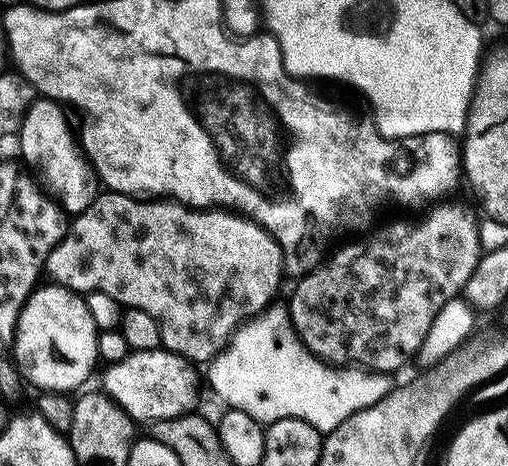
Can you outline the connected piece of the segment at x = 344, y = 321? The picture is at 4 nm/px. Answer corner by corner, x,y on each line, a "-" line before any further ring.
445,200
438,202
443,202
443,204
428,209
419,220
390,220
387,224
380,225
379,228
372,229
371,227
365,233
367,236
363,240
354,240
351,244
336,249
334,253
331,251
313,270
307,272
295,283
298,285
295,286
294,293
290,296
290,304
288,303
290,321
294,324
302,345
313,356
317,356
319,360
331,366
353,366
361,370
369,370
374,374
394,374
397,368
404,367
409,360
413,361
417,357
420,346
428,338
428,330
432,330
432,324
436,322
436,316
440,314
440,310
444,310
448,301
455,299
465,289
473,272
477,270
478,260
483,257
482,243
478,233
479,217
474,216
473,210
468,205
461,204
460,201

